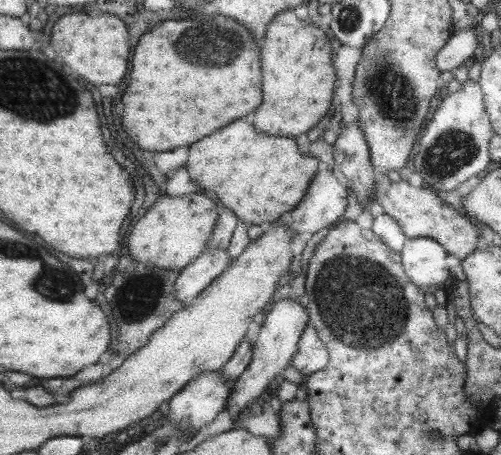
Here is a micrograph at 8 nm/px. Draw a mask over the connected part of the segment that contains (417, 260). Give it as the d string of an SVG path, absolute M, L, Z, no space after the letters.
M428 237L406 239L400 252L403 270L416 286L436 286L448 278L444 258L446 251L440 243Z

